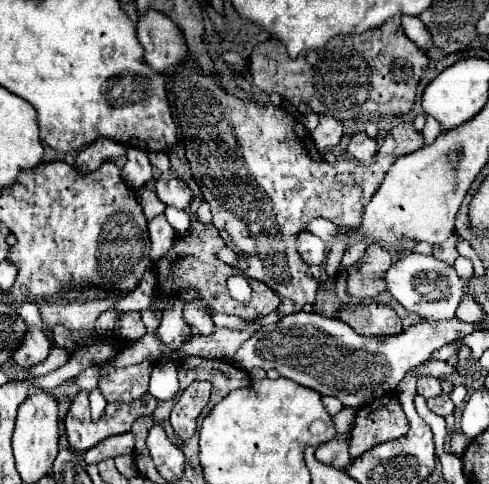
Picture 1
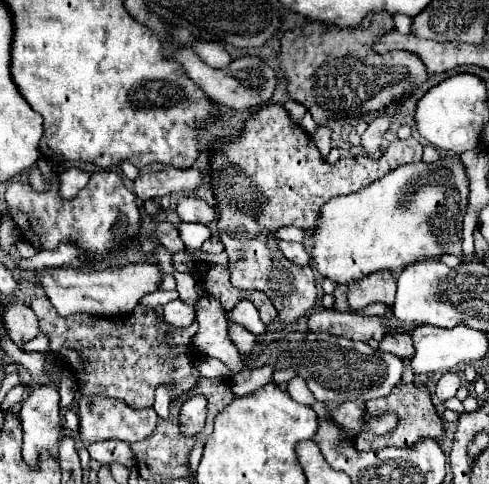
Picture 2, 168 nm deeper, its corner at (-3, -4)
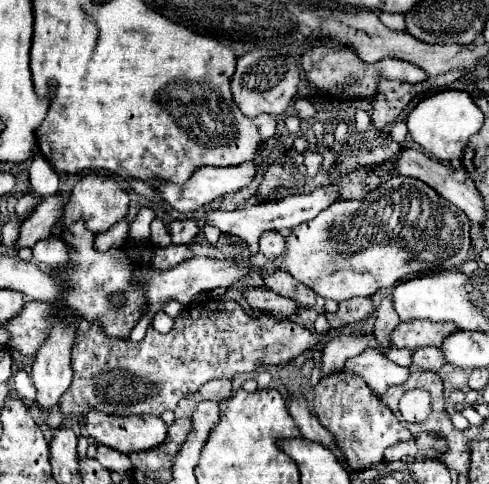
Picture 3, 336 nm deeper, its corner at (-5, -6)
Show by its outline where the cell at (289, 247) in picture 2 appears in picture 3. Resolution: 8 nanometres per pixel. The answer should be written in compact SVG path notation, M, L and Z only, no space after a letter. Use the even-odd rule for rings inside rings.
M264 232L262 236L260 236L260 252L266 256L270 256L270 258L274 258L274 256L280 256L280 252L284 252L284 238L282 238L282 234L280 232Z

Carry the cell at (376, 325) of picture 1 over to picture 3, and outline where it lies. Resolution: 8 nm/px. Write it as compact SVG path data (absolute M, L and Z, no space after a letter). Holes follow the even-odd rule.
M420 348L414 352L414 366L418 366L420 370L438 372L444 364L444 352L440 348Z

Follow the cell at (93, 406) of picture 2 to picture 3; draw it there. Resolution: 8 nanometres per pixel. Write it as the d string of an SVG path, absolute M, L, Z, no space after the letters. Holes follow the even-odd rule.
M90 412L86 432L98 444L132 454L160 446L166 440L168 424L156 416L104 416L104 412Z

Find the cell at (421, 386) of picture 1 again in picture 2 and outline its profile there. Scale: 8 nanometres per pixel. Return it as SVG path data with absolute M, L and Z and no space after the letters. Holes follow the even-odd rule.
M446 372L436 384L436 396L440 400L448 400L448 398L452 398L456 394L460 384L462 384L462 380L460 380L460 376L456 372Z

